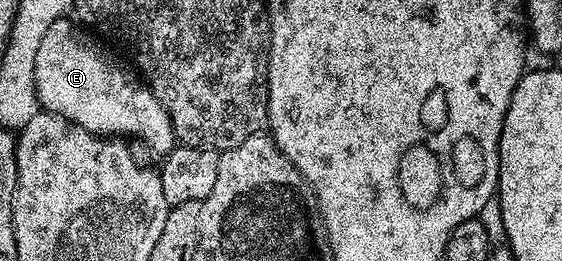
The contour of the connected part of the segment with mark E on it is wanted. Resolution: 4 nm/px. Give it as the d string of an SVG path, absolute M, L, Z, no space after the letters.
M67 21L54 22L39 41L35 57L35 96L39 99L40 107L46 113L61 116L65 120L85 128L91 134L126 136L128 139L146 143L156 155L170 154L177 145L171 117L169 112L165 112L165 108L157 100L157 96L153 96L147 83L138 73L132 72L130 69L127 71L102 46L104 43L94 33L88 32L82 25L76 24L74 21L71 21L72 23Z

